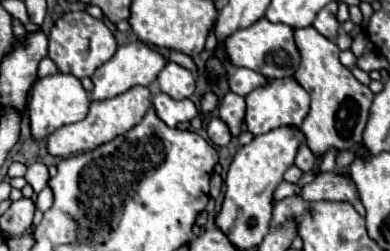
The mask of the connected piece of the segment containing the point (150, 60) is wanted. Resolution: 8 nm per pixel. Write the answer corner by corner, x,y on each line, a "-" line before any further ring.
141,41
121,45
115,51
115,55
107,63
97,67
97,71
91,75
93,89
91,89
89,95
91,95
93,101
103,101
103,99
111,99
115,95
121,95
121,93
125,93
127,89
131,89
135,85
149,85
151,81
157,79
157,75
163,67
165,67
165,59
153,47
149,47

